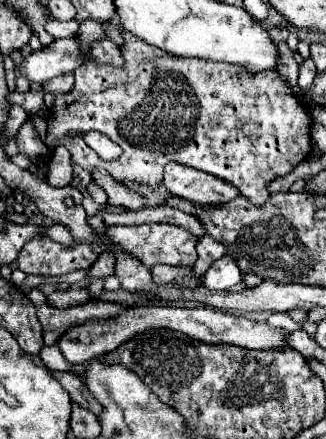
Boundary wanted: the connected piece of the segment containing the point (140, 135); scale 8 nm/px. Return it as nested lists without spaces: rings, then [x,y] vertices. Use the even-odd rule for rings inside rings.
[[[124,29],[120,31],[124,37],[124,43],[120,45],[124,67],[104,67],[104,63],[92,63],[92,59],[82,63],[80,69],[74,71],[74,89],[68,93],[54,93],[52,111],[48,111],[48,115],[28,117],[28,121],[18,129],[16,143],[22,155],[32,161],[46,163],[54,155],[56,147],[64,145],[72,151],[72,163],[80,165],[84,171],[92,173],[96,167],[102,167],[118,183],[138,183],[148,189],[158,189],[162,185],[162,173],[168,163],[180,163],[232,183],[238,187],[240,195],[248,197],[256,205],[262,205],[270,197],[266,187],[272,179],[288,175],[310,155],[310,115],[306,107],[292,97],[292,91],[276,71],[248,75],[244,69],[228,63],[180,59],[128,35]],[[86,131],[104,133],[124,149],[124,155],[112,163],[102,161],[82,139],[82,133]]]

